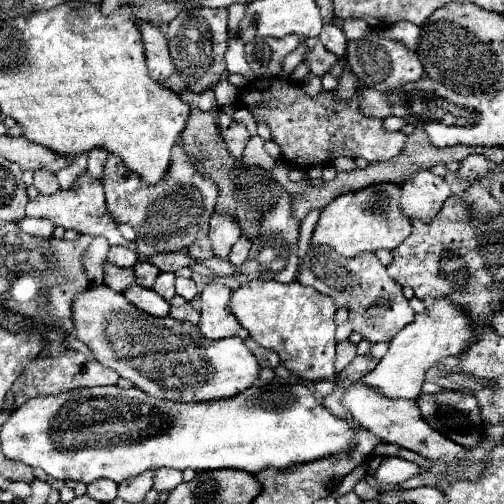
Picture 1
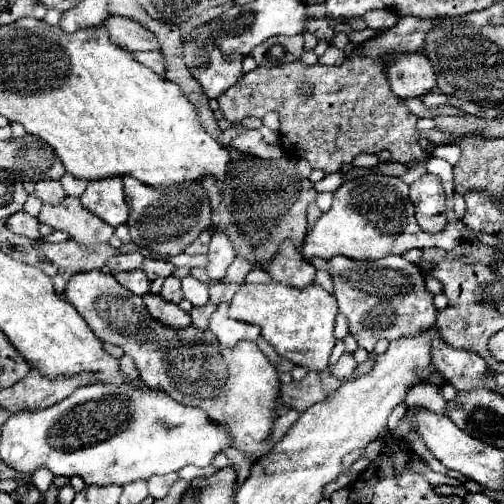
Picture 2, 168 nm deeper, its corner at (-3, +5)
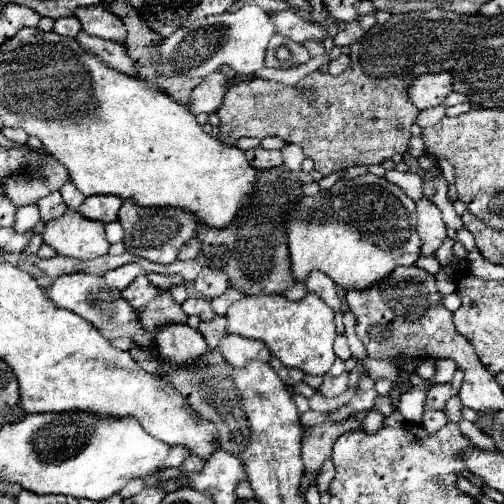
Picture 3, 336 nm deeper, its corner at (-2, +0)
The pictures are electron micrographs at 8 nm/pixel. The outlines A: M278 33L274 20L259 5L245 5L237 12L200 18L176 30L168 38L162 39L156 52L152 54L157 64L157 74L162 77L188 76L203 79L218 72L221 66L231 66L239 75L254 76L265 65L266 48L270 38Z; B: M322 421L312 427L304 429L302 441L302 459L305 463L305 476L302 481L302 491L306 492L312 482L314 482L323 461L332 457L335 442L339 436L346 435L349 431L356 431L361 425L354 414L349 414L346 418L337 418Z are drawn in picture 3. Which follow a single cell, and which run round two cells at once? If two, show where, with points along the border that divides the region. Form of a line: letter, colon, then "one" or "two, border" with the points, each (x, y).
A: one
B: one

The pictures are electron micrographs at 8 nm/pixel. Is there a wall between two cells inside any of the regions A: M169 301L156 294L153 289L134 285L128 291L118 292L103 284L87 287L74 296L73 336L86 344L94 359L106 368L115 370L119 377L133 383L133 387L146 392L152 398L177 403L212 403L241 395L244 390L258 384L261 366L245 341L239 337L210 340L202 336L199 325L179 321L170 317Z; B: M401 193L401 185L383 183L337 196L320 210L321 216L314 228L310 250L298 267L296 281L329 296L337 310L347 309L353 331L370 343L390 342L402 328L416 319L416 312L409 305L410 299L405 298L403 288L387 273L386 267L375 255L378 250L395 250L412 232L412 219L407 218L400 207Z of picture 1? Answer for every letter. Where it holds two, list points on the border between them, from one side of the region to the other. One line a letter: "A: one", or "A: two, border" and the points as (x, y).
A: two, border (124, 292), (123, 294), (136, 307), (147, 311), (151, 315), (169, 317)
B: two, border (310, 248), (325, 245), (338, 254), (349, 258), (364, 252), (374, 253)

